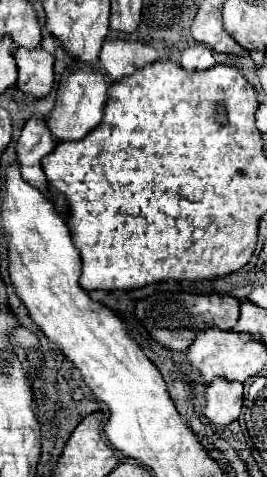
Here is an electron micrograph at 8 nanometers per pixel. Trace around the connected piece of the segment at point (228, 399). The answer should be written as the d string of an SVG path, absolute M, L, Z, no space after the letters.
M215 378L205 394L205 416L219 424L227 426L241 416L243 408L243 384L227 382L225 378Z

